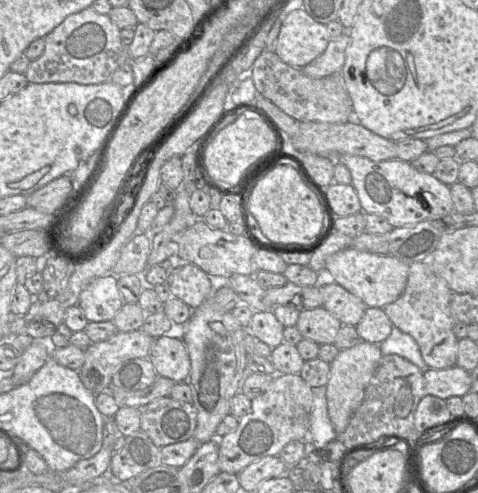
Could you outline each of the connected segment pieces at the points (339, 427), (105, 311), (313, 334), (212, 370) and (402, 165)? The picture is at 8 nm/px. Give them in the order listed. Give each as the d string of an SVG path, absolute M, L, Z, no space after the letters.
M360 341L350 348L341 349L330 362L329 379L326 384L327 412L331 424L337 434L347 427L351 416L360 405L366 387L368 386L382 353L378 344Z
M105 274L81 291L77 305L89 322L110 321L125 304L117 280L115 274Z
M324 307L301 310L296 324L303 339L333 344L342 323Z
M200 305L193 310L186 324L173 324L172 329L162 335L182 339L188 350L191 366L187 382L192 389L192 404L197 410L197 426L193 438L200 444L214 438L219 423L230 414L231 400L241 390L247 364L245 333L246 329L231 312L217 312Z
M348 154L328 157L335 158L335 162L340 162L349 169L351 184L358 195L362 211L384 217L393 228L439 219L454 210L450 186L438 180L433 174L418 171L411 162L399 159L373 161Z

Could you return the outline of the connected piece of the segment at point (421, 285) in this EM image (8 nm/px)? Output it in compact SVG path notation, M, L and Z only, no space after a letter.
M417 261L409 265L407 284L401 296L382 308L393 326L413 337L429 369L445 369L456 365L459 339L453 332L456 324L450 309L453 294L447 282L427 262Z

